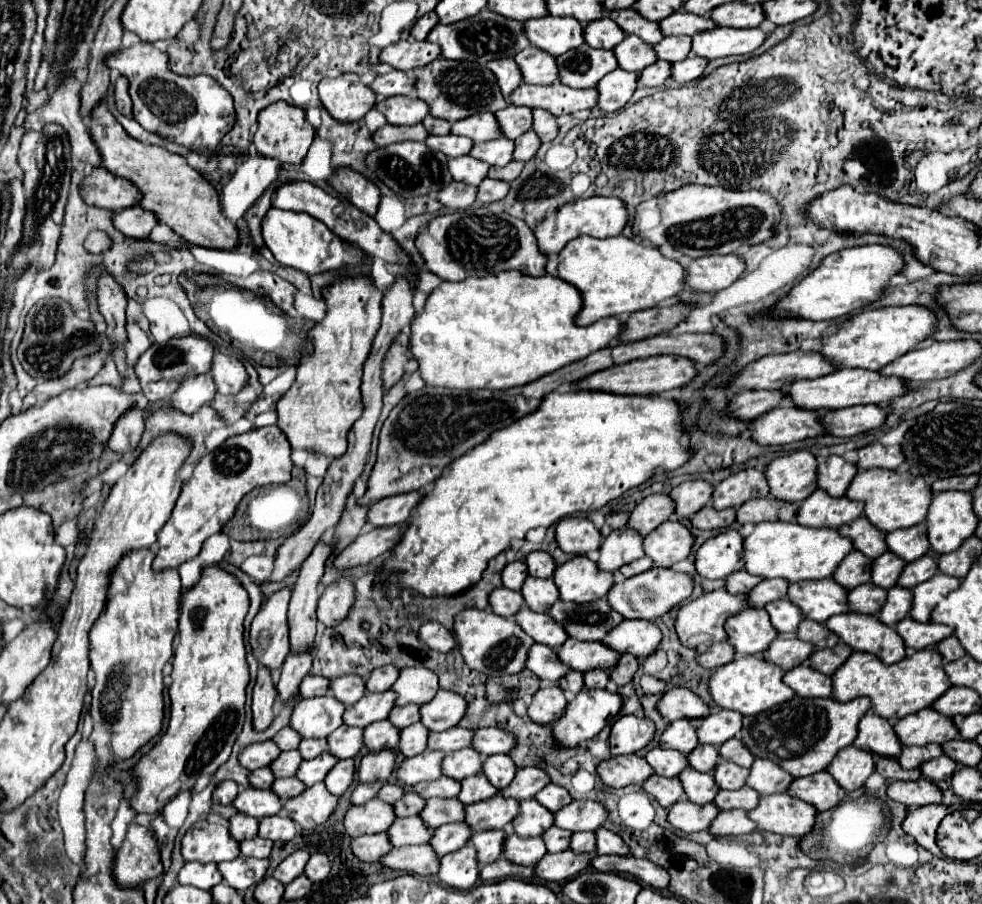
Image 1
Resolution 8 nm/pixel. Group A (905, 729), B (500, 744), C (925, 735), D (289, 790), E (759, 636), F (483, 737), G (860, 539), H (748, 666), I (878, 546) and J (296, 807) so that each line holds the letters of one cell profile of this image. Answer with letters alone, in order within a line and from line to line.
A C
B F
D
E
G I
H
J

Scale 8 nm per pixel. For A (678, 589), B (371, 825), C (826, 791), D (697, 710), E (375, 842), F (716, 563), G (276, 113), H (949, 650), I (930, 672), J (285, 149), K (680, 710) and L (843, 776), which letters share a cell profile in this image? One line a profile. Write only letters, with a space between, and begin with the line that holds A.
A
B
C
D K
E
F
G J
H
I
L

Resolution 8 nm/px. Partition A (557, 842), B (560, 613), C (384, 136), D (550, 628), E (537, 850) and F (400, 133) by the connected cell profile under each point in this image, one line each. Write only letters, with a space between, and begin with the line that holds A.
A
B
C F
D
E

